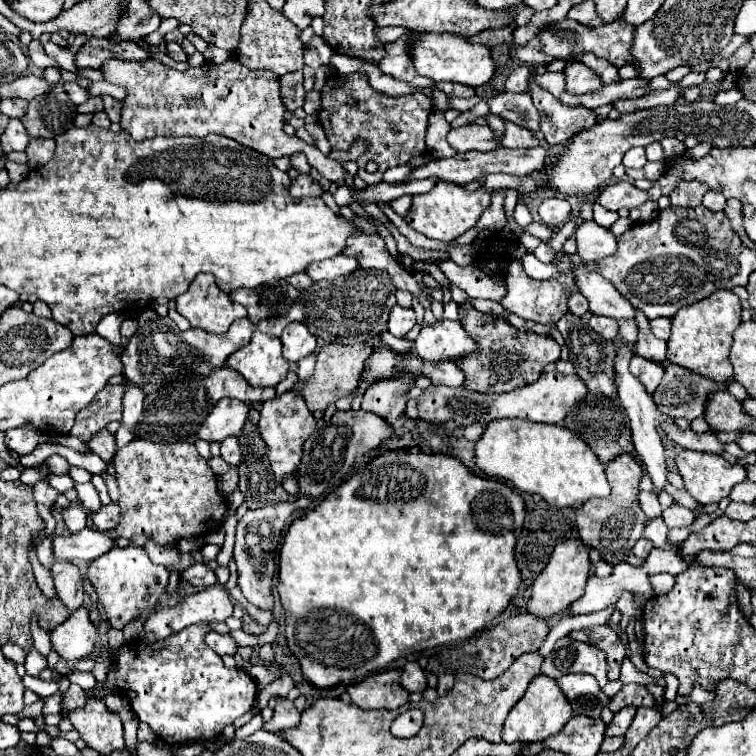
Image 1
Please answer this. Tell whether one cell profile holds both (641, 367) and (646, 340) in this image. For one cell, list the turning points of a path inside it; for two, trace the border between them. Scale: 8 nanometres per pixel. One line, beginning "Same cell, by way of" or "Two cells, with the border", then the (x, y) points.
Two cells, with the border (635, 353), (638, 354), (638, 356), (648, 358), (648, 360), (657, 360), (660, 364), (664, 365)

